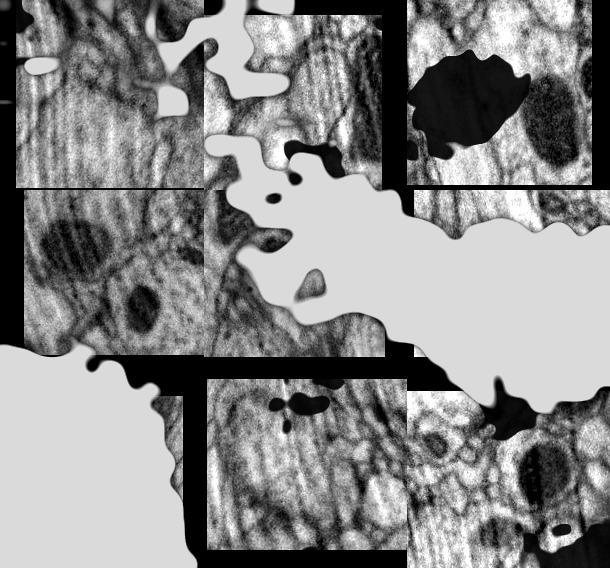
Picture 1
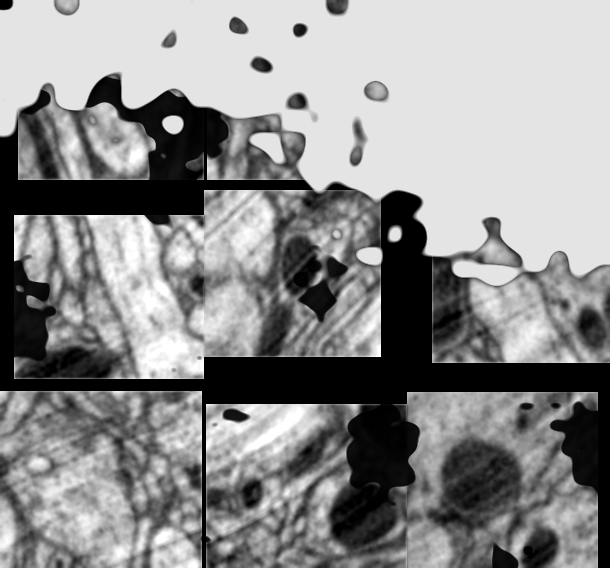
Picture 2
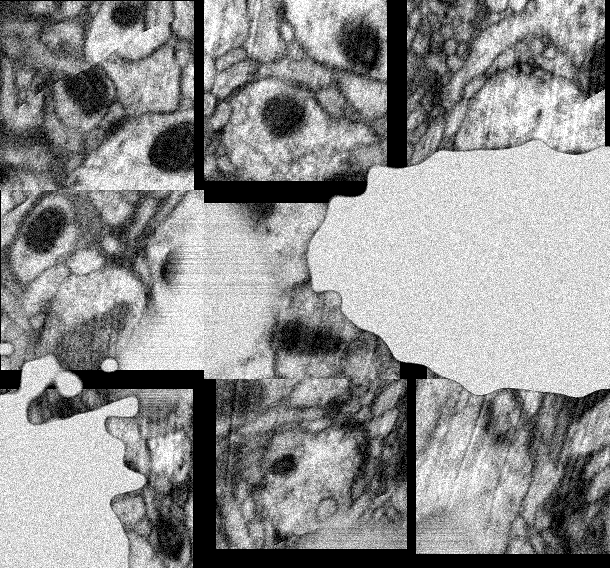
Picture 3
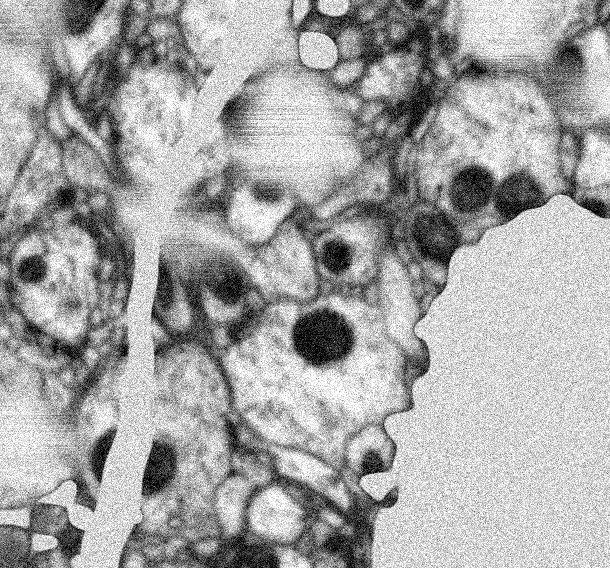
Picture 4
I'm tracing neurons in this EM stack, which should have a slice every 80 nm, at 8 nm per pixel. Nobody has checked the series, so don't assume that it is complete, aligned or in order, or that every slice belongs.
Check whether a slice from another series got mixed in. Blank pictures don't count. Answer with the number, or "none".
none

